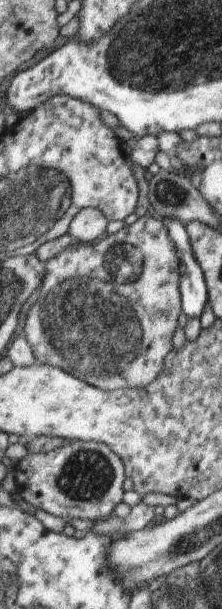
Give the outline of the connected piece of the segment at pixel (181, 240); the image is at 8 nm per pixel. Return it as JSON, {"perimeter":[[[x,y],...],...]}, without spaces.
{"perimeter":[[[163,219],[169,237],[175,244],[179,261],[181,311],[187,318],[199,318],[206,301],[204,277],[193,257],[184,224],[178,219]]]}

